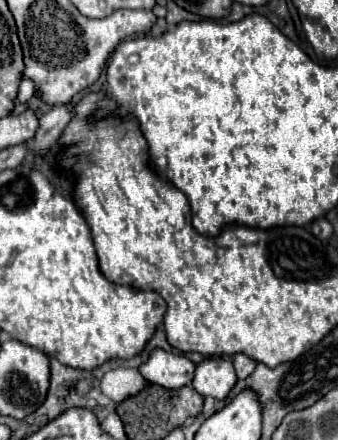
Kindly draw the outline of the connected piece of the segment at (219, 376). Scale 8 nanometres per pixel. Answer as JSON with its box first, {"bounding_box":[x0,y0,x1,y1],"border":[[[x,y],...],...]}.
{"bounding_box":[192,358,236,400],"border":[[[208,358],[196,366],[192,386],[202,396],[224,400],[236,384],[236,372],[232,362],[220,358]]]}

